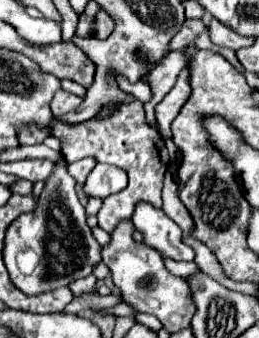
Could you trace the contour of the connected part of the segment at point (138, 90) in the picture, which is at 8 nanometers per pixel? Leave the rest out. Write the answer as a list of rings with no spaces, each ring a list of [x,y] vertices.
[[[116,77],[116,79],[118,79],[118,85],[120,85],[124,91],[132,93],[132,95],[134,95],[136,99],[140,99],[142,103],[148,103],[148,99],[152,99],[152,91],[150,91],[148,85],[144,85],[144,83],[132,85],[132,83],[126,83],[126,79],[122,79],[122,77]]]

